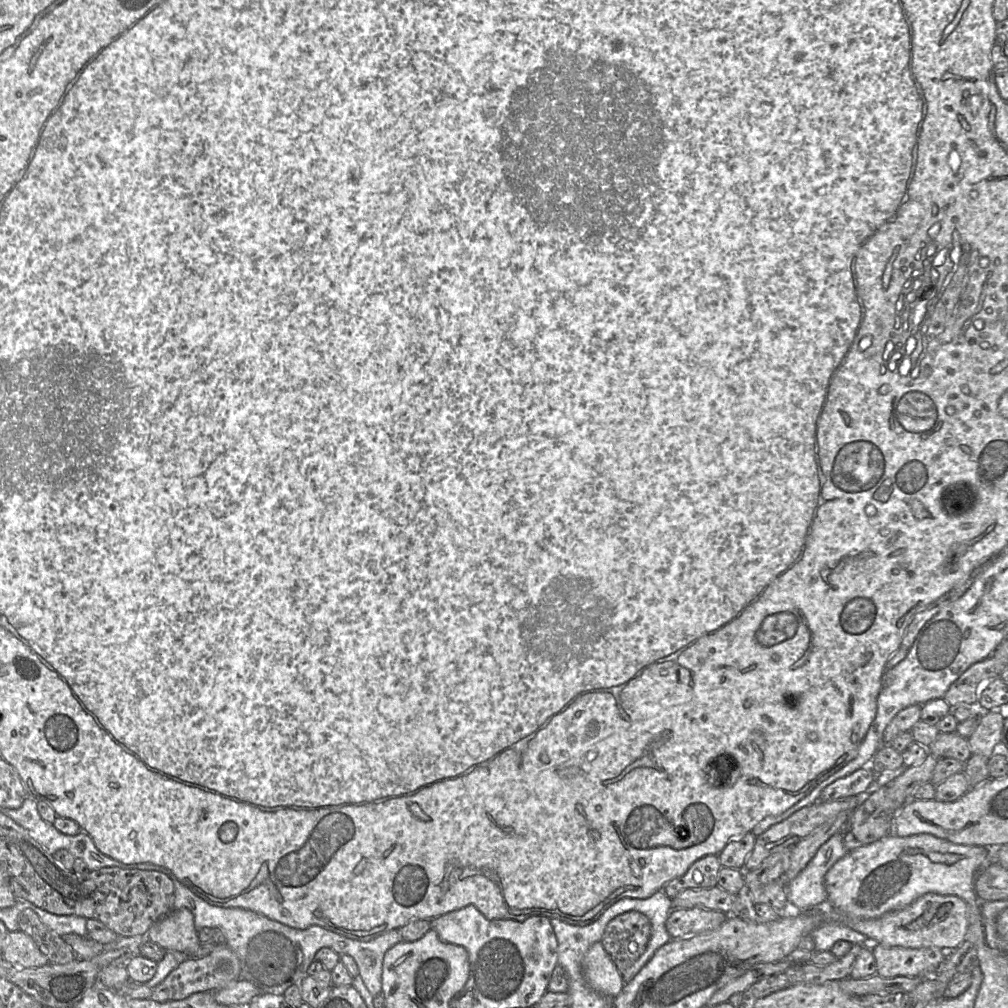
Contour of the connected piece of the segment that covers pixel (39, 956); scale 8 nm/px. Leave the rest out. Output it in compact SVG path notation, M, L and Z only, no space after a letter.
M20 930L8 933L2 958L22 968L38 968L49 963L33 939Z

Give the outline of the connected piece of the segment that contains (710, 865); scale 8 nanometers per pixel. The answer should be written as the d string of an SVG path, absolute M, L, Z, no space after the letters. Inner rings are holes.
M707 855L695 861L688 871L667 882L662 891L671 899L686 889L704 889L717 886L721 864L717 855Z

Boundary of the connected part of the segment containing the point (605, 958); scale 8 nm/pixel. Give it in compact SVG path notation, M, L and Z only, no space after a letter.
M602 941L589 947L582 960L582 970L589 986L606 996L617 996L625 984Z

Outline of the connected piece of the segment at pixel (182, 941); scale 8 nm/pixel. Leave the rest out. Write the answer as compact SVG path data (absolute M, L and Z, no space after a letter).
M185 908L172 910L148 930L149 941L166 951L193 956L200 946L193 914Z

